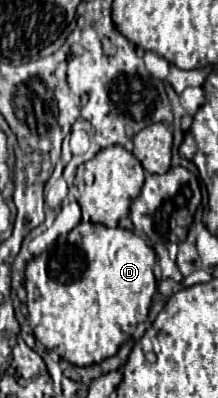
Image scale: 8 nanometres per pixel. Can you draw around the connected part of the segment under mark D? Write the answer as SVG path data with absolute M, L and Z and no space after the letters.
M79 223L73 231L61 235L45 253L29 261L25 269L27 319L35 339L49 351L55 351L61 359L79 367L113 357L133 335L135 327L147 319L151 299L157 293L153 265L155 251L133 231L121 227L109 229L97 223Z

